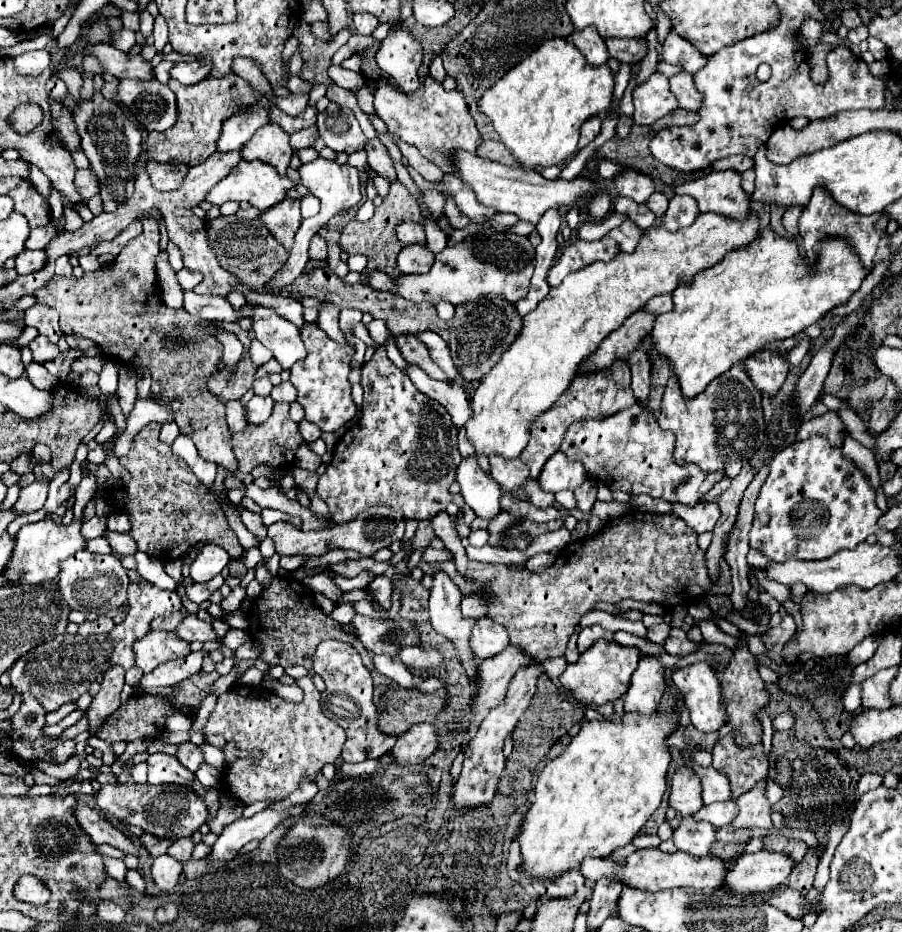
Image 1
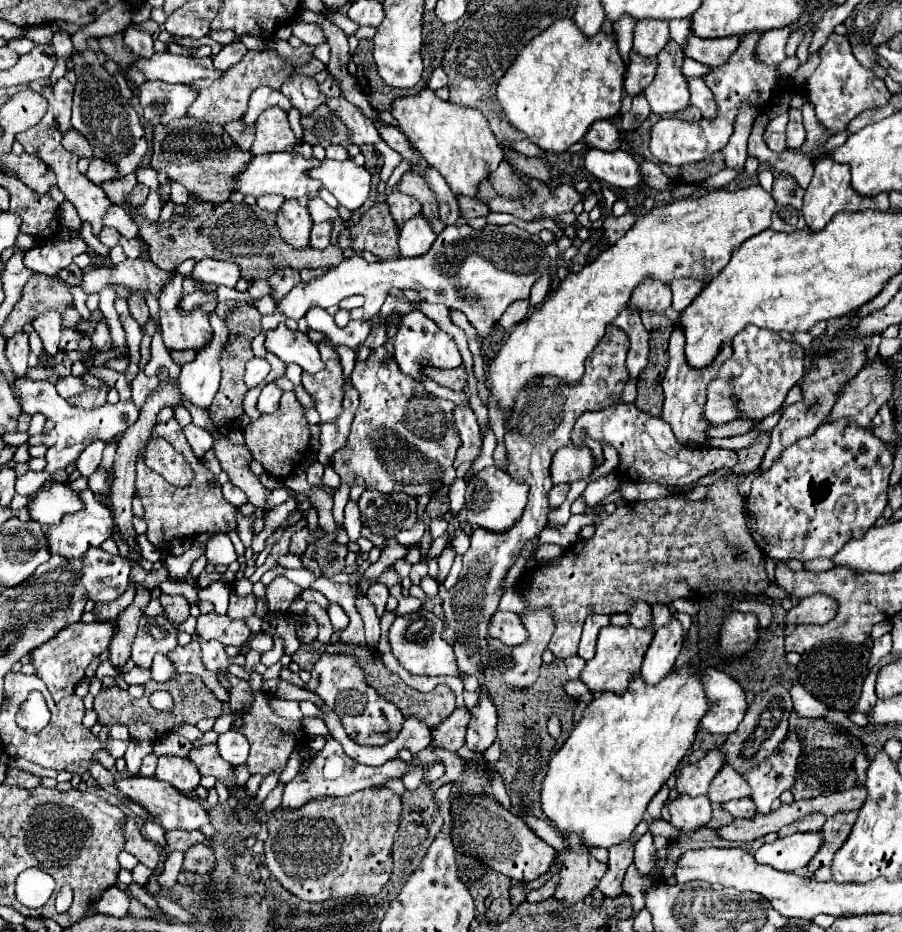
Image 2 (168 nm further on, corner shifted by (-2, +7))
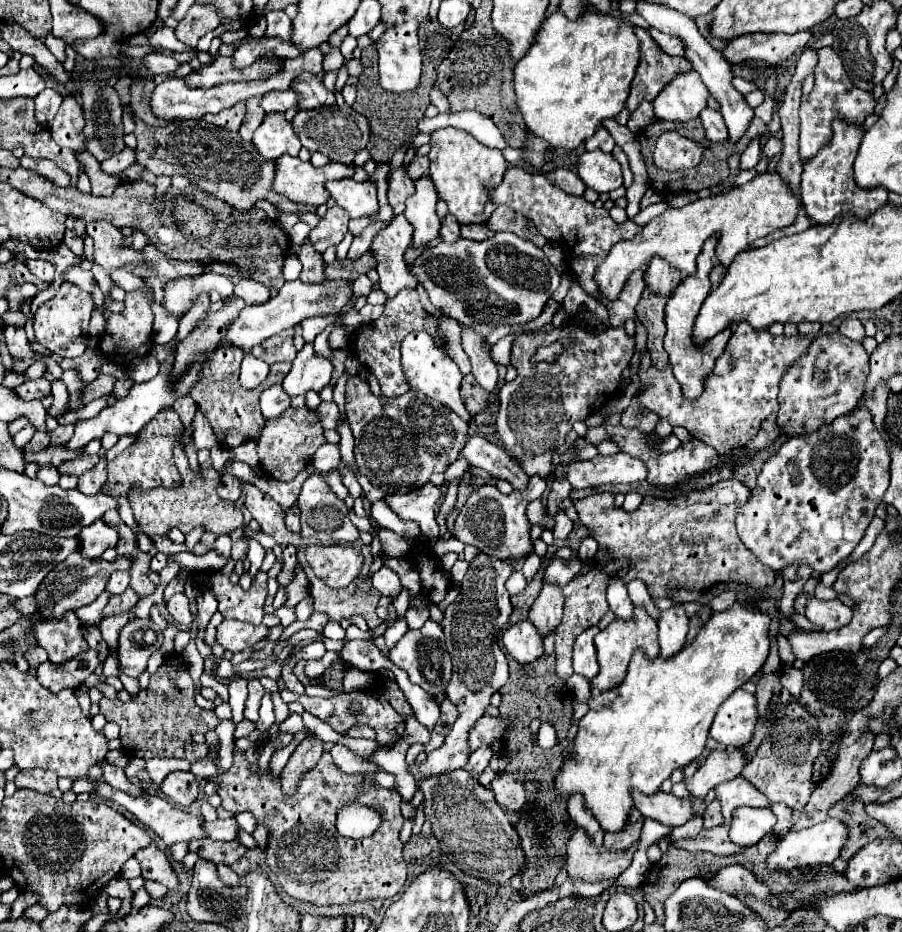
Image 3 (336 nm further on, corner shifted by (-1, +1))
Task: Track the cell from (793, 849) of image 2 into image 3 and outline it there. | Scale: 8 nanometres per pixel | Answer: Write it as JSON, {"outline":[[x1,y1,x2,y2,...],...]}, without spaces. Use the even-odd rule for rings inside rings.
{"outline":[[827,819,815,827,803,829,803,831,789,831,779,843,777,849,767,857,767,869,769,871,791,871,805,865,831,865,839,851,843,849,847,839,847,825,839,823,837,819]]}

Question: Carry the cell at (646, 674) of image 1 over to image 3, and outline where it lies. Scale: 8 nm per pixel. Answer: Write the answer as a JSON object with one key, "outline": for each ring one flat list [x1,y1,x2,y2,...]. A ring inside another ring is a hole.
{"outline":[[675,605,661,613,659,617,659,645,661,645,661,659,669,659,677,655,685,647,685,635,689,627,689,619,681,605]]}

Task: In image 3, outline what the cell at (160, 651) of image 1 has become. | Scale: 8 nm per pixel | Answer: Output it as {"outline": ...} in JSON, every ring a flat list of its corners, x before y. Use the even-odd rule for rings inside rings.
{"outline":[[151,617,135,619,121,629,119,635,119,661,121,669,129,677,139,677,147,669,147,661,153,651,159,651,163,643,163,631]]}

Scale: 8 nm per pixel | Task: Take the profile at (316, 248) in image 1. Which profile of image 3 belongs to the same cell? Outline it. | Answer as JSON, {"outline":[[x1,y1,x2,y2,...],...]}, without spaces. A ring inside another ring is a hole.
{"outline":[[335,205,335,207,327,209,327,213,319,221,319,225,315,229,311,229,311,233,309,233,313,247,319,253,323,253,327,247,339,245,343,235,347,233,347,223,349,223,349,217,341,207]]}

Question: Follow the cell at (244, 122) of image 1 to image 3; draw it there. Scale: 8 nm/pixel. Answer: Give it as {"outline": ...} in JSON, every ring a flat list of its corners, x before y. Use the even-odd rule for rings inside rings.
{"outline":[[287,89,287,91,271,91,271,93,263,95,263,99,261,99,261,107,263,107,265,113,271,113,271,111,285,113,287,109,291,109,295,105,297,105,297,95,291,89]]}

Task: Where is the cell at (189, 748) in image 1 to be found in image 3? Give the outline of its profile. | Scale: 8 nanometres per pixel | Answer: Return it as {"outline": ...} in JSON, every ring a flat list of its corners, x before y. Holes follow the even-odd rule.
{"outline":[[325,751,315,769,301,781,301,787,293,797,285,797,281,793,281,785,277,779,271,779,269,775,259,777,257,765,249,765,243,753,237,753,237,759,233,761,233,767,229,771,209,777,207,781,215,783,217,793,227,811,231,813,249,811,255,815,257,825,267,827,269,831,269,843,265,847,267,865,289,897,313,905,345,905,367,899,393,899,403,889,403,883,407,879,407,865,401,853,403,843,399,839,399,833,405,822,400,808,401,797,396,790,379,787,369,787,363,793,355,793,357,779,361,779,361,775,343,775,335,767,331,753],[354,802,377,809,381,813,381,825,377,827,375,835,363,839,347,839,335,831,335,811]]}

